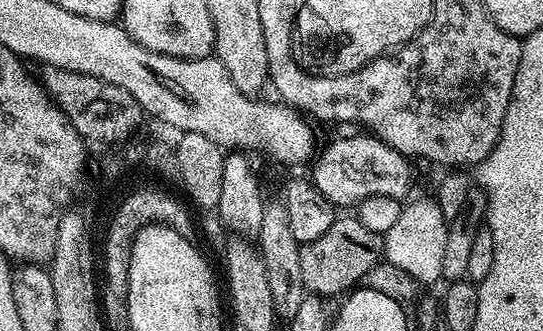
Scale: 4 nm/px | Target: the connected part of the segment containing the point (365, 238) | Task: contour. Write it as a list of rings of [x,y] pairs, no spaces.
[[[339,215],[329,227],[329,231],[321,235],[321,239],[313,239],[313,243],[300,245],[300,255],[306,292],[324,299],[332,299],[331,297],[335,296],[338,298],[354,290],[362,282],[359,280],[366,273],[373,272],[378,261],[384,260],[384,238],[369,231],[369,227],[360,223],[358,216]]]

